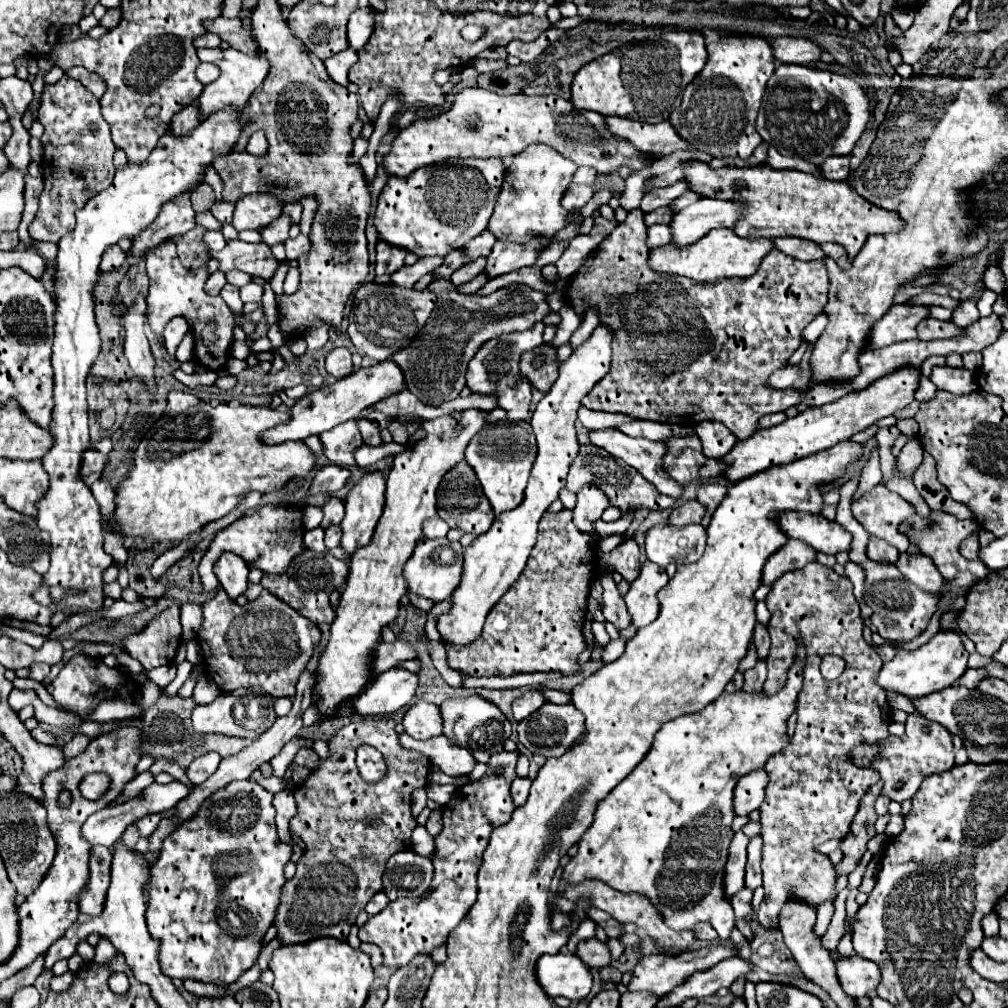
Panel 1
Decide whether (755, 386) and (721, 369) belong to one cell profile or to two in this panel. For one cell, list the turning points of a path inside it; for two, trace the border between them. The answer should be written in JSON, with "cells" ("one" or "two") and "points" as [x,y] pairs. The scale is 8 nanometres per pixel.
{"cells":"one","points":[[741,374]]}

